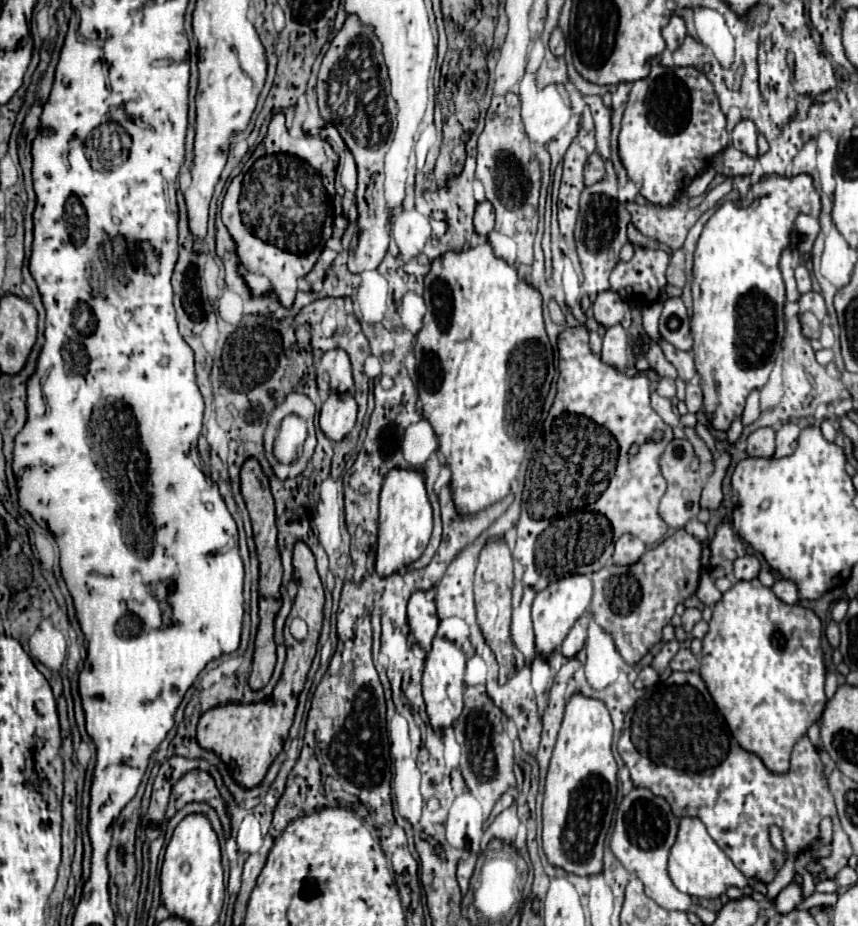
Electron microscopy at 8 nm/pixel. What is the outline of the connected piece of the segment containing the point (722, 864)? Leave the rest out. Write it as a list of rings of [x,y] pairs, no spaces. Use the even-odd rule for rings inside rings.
[[[682,818],[678,838],[670,850],[668,858],[668,874],[674,882],[674,886],[688,894],[698,898],[720,898],[730,886],[746,886],[744,874],[732,864],[732,860],[714,844],[710,834],[706,832],[706,826],[698,818]]]

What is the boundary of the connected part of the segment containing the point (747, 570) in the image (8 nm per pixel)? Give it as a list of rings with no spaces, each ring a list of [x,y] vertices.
[[[754,554],[742,556],[734,562],[734,576],[736,580],[752,580],[760,572],[760,560]]]

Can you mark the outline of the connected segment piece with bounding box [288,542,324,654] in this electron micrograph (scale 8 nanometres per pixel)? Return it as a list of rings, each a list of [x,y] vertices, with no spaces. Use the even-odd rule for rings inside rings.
[[[304,542],[294,546],[294,572],[298,582],[298,594],[290,612],[290,620],[300,616],[308,624],[308,638],[300,642],[300,648],[288,648],[288,654],[316,654],[316,644],[322,628],[324,588],[316,570],[316,558]]]

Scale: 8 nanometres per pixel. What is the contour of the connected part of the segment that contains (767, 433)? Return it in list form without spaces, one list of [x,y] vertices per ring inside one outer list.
[[[760,428],[748,436],[748,456],[752,458],[770,458],[774,454],[774,428]]]

